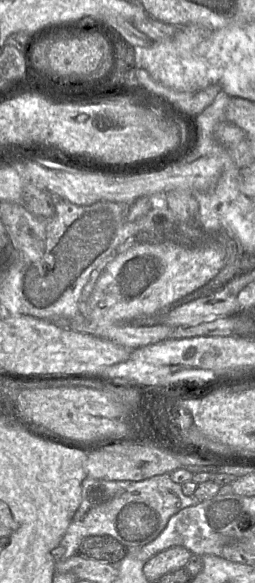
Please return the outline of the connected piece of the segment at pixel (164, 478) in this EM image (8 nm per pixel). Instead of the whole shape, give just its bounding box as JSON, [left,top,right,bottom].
[60,473,198,560]

